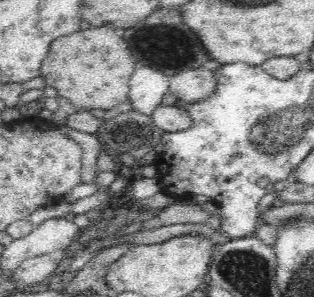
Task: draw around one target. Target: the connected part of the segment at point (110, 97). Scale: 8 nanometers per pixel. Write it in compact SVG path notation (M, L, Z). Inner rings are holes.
M111 24L80 30L70 35L58 37L51 43L46 59L42 61L40 75L48 86L66 97L78 111L104 109L108 111L126 101L129 81L137 68L137 63L128 51L122 34Z

